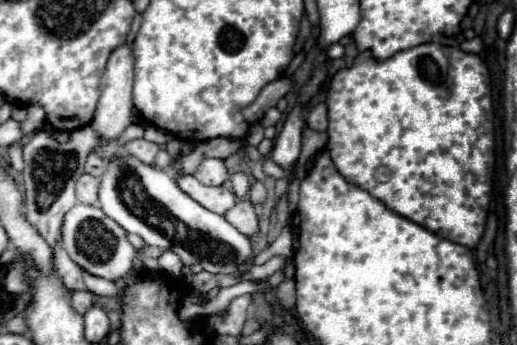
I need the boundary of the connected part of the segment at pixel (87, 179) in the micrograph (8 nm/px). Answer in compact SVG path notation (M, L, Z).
M81 174L81 178L77 180L77 202L97 204L97 192L99 192L99 178L91 174Z

